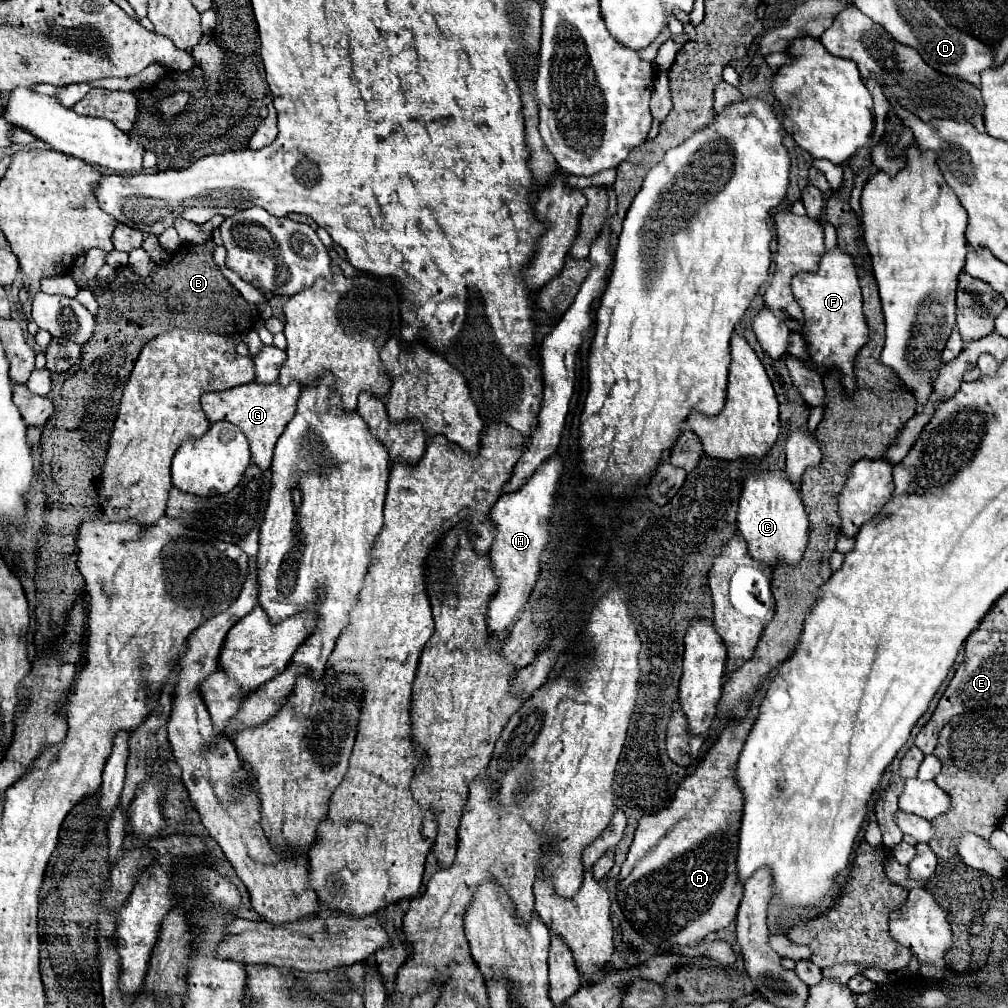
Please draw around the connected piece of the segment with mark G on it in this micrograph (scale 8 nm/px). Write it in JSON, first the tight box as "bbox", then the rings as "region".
{"bbox":[201,383,301,469],"region":[[[247,383],[239,385],[227,391],[217,391],[217,393],[203,393],[201,397],[201,407],[203,413],[207,415],[209,425],[215,425],[219,421],[229,421],[237,425],[243,435],[249,441],[251,447],[251,461],[259,465],[259,469],[269,469],[271,459],[273,459],[273,447],[277,439],[281,437],[285,425],[293,419],[295,409],[297,409],[297,399],[301,395],[301,385],[291,383],[287,387],[281,387],[279,383],[269,383],[269,385],[259,385],[259,383]]]}

